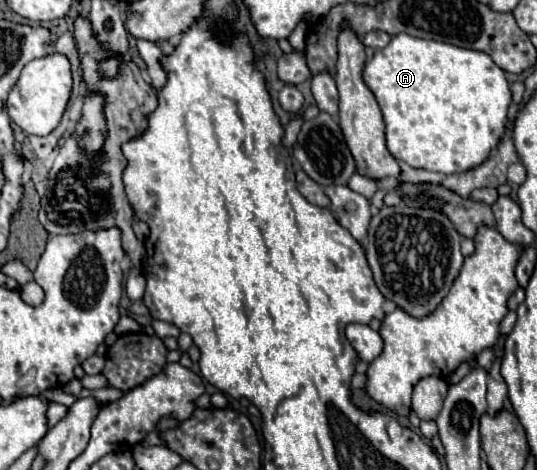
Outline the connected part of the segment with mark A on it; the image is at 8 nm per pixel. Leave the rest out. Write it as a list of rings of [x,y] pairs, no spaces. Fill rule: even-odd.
[[[399,33],[367,61],[363,79],[383,111],[387,149],[415,169],[447,175],[475,169],[505,133],[511,89],[505,71],[483,51]]]

